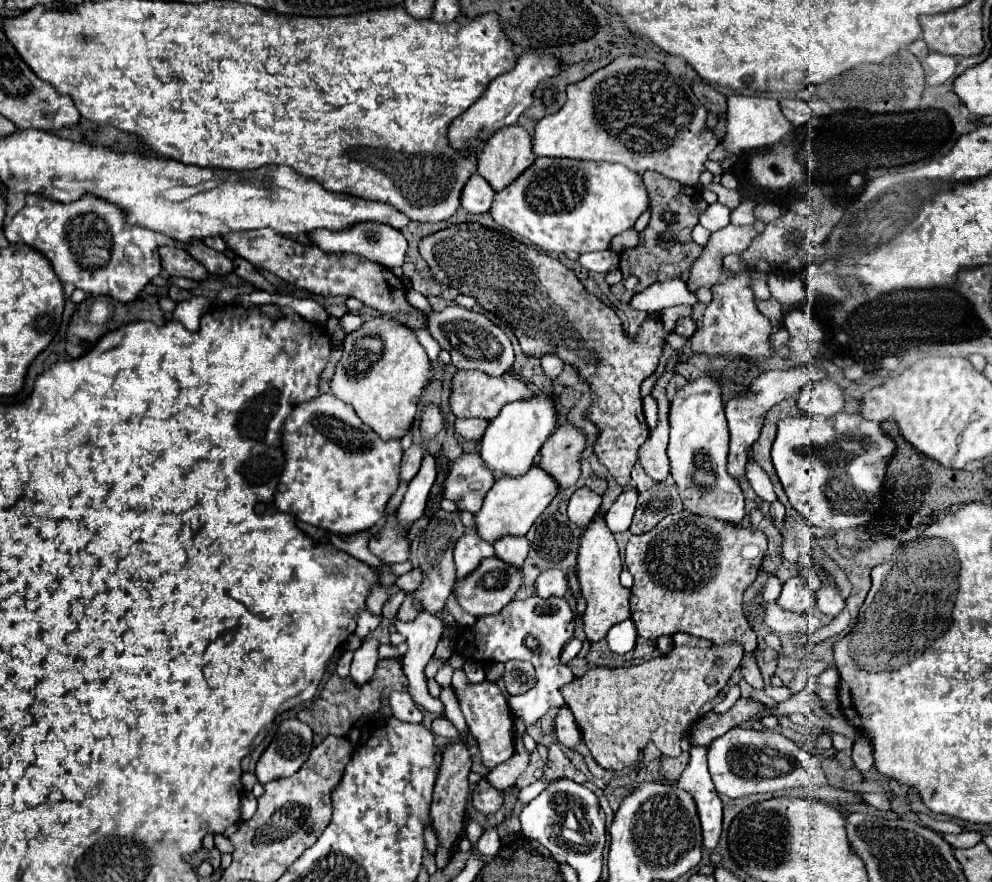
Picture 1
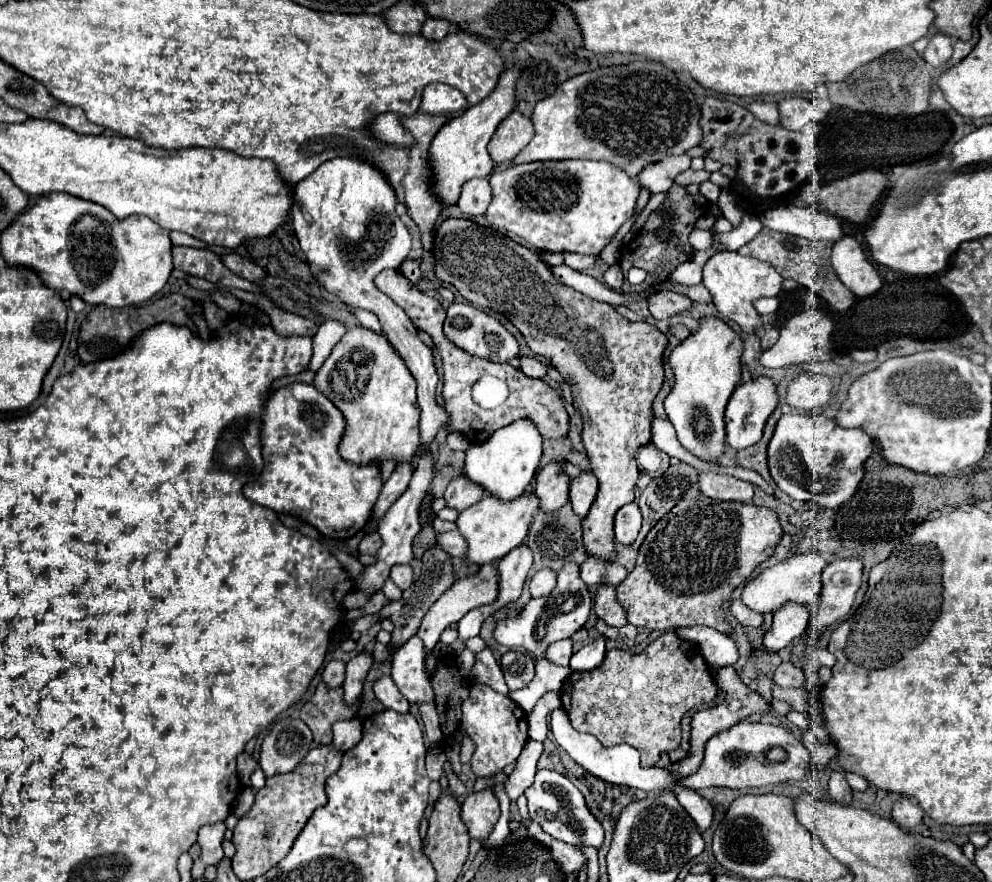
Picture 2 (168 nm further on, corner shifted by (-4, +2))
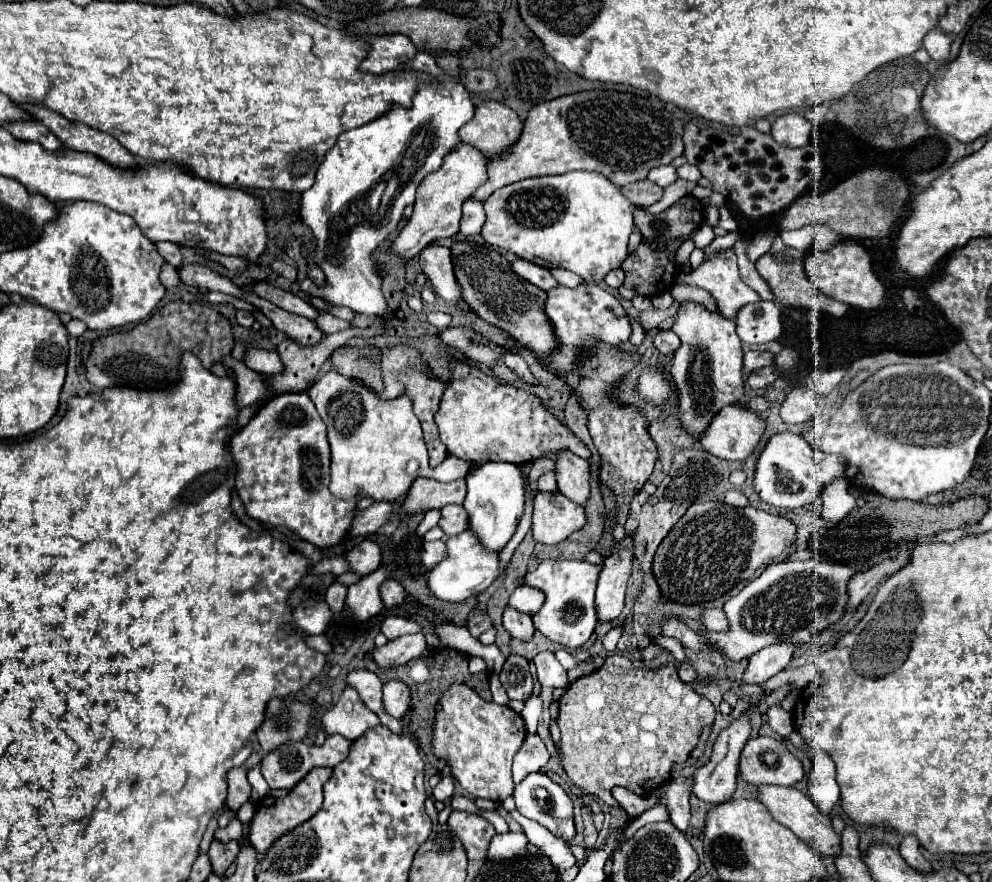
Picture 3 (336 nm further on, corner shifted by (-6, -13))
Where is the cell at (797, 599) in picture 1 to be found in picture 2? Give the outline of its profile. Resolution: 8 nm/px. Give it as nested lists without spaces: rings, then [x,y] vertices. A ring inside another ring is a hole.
[[[784,604],[774,612],[770,630],[764,636],[766,652],[778,652],[788,646],[794,638],[802,636],[808,626],[810,614],[804,604]]]

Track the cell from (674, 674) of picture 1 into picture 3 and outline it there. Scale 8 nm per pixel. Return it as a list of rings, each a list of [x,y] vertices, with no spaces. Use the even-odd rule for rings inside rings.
[[[610,655],[598,671],[570,683],[568,691],[560,699],[560,715],[556,721],[560,727],[558,757],[568,779],[584,793],[598,797],[606,805],[620,807],[610,793],[612,787],[624,785],[640,797],[654,793],[670,779],[672,765],[690,757],[702,729],[714,721],[714,707],[706,697],[696,693],[692,685],[680,681],[674,665],[646,671],[634,667],[624,655]]]

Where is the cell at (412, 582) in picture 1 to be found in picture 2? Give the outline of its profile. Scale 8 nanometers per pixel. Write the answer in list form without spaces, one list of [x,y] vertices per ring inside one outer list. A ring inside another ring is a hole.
[[[394,566],[390,570],[390,578],[394,580],[394,584],[400,588],[400,590],[406,590],[412,582],[414,582],[414,574],[412,574],[412,568],[410,566]]]

